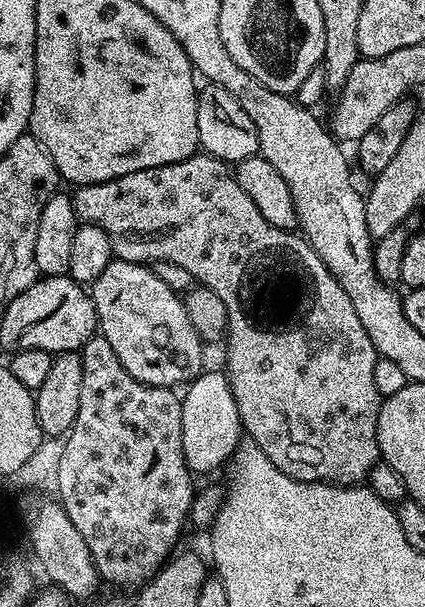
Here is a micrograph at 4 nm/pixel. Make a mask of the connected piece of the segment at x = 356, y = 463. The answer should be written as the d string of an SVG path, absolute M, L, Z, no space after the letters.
M198 153L192 155L190 159L184 159L178 163L171 165L163 165L162 167L152 167L151 169L143 169L135 173L127 173L123 177L115 177L111 181L103 181L95 185L87 185L86 187L77 187L72 192L71 198L73 208L81 223L93 223L99 229L103 229L103 233L107 233L107 237L111 241L111 249L114 256L128 263L140 263L142 265L152 265L159 261L175 261L175 265L183 265L183 269L187 269L193 274L194 280L198 284L204 285L209 290L219 295L220 300L226 305L227 317L229 318L227 344L229 343L229 371L227 370L227 378L229 380L229 388L233 394L235 405L239 409L239 417L241 418L241 426L244 434L255 445L259 445L259 449L263 449L263 453L267 453L267 457L271 461L271 465L275 465L275 469L279 469L283 473L287 473L287 477L298 479L304 483L336 483L338 485L357 485L362 481L368 480L369 471L379 462L379 452L377 450L377 414L381 408L383 396L379 393L379 389L375 389L375 361L379 358L377 350L371 345L371 337L367 337L367 329L363 329L359 317L355 314L355 305L351 305L351 297L347 297L347 293L343 293L343 289L335 281L335 277L327 269L327 265L323 265L323 261L319 257L319 253L315 253L315 249L309 243L306 243L300 234L293 231L284 231L275 225L271 225L271 221L267 221L267 217L263 217L263 213L259 213L259 205L255 205L255 201L251 201L251 197L243 189L243 185L239 185L236 174L226 164L219 159L214 159L211 155Z

